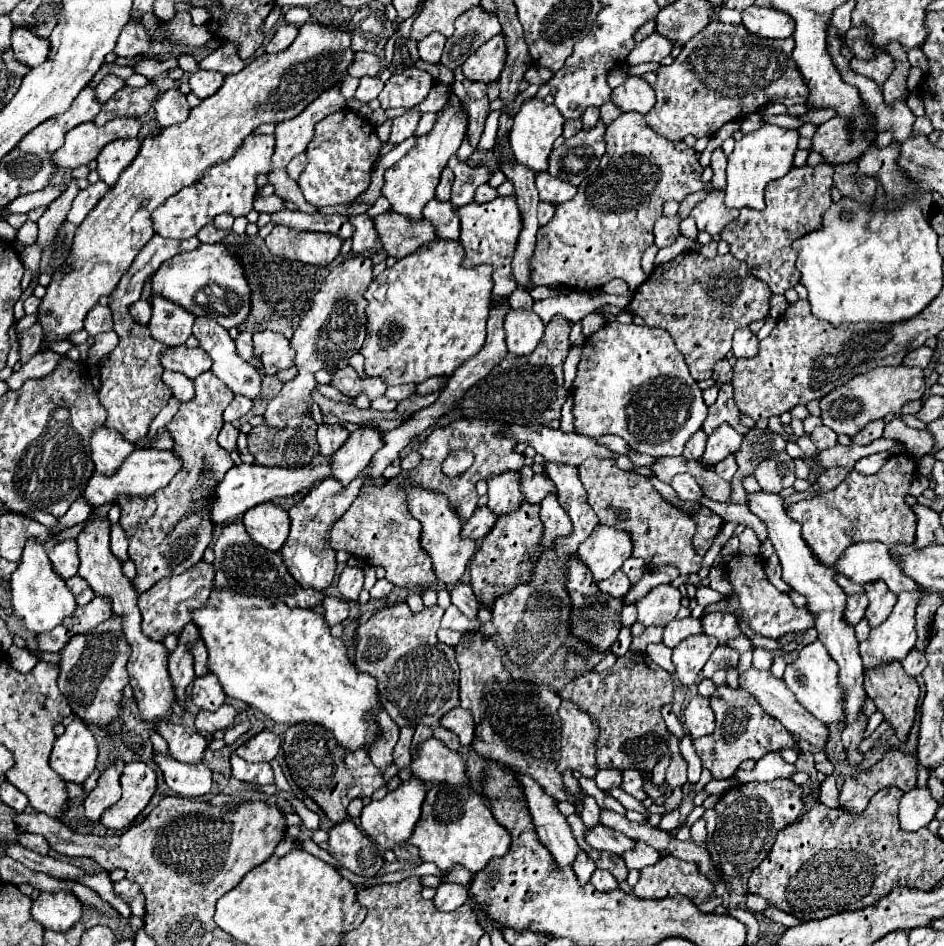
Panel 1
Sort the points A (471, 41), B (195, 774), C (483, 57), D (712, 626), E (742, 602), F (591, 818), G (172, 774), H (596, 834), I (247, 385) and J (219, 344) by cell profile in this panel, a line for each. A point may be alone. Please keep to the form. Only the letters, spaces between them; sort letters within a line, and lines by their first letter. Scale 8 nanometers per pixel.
A
B G
C
D
E
F
H
I J

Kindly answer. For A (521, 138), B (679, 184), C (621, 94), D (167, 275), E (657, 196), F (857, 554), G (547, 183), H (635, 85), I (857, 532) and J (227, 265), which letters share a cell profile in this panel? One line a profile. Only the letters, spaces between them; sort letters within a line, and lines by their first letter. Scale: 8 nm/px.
A
B E
C H
D J
F
G
I

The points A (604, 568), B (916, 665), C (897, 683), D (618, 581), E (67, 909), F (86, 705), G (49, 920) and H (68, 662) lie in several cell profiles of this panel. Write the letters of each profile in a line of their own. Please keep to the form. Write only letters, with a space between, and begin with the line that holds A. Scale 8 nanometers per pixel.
A
B
C
D
E G
F H

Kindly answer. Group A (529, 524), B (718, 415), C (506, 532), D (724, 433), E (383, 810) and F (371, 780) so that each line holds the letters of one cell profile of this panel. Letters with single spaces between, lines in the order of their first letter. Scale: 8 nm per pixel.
A C
B
D
E
F

